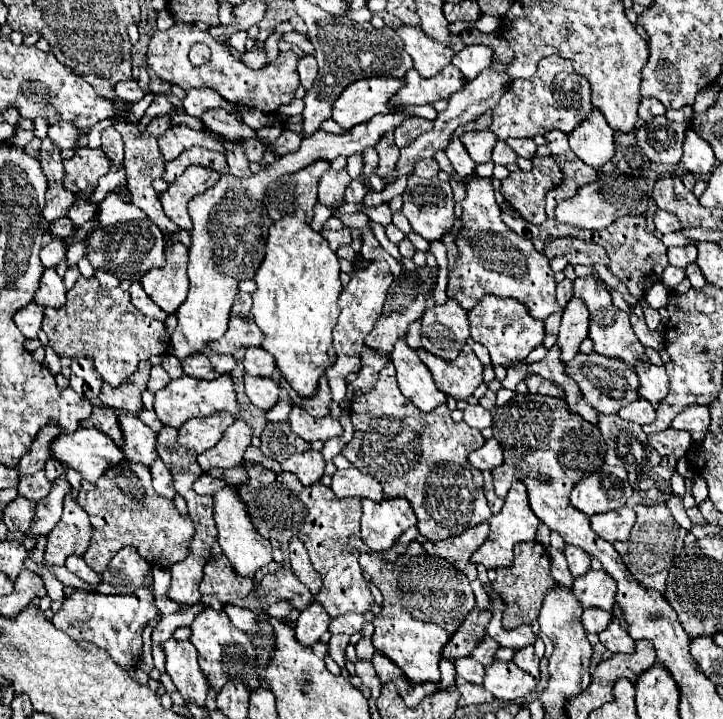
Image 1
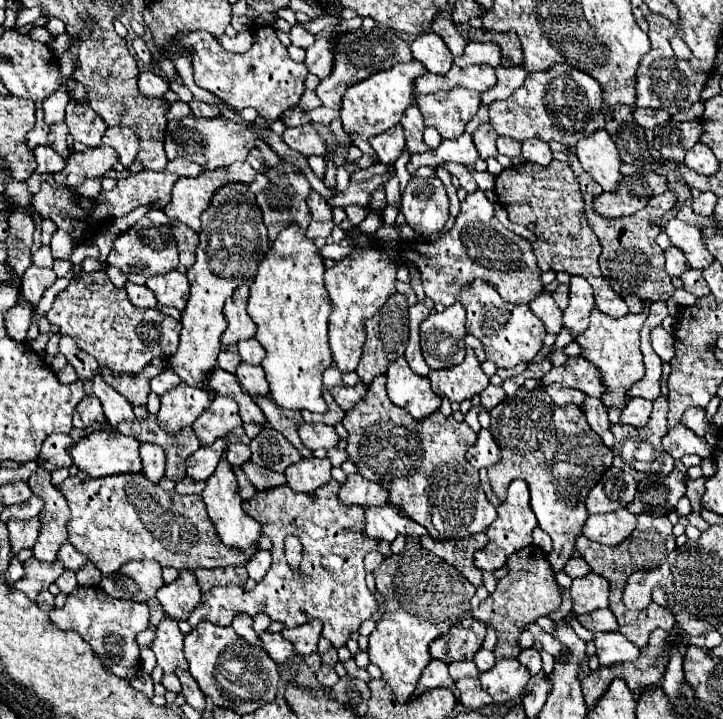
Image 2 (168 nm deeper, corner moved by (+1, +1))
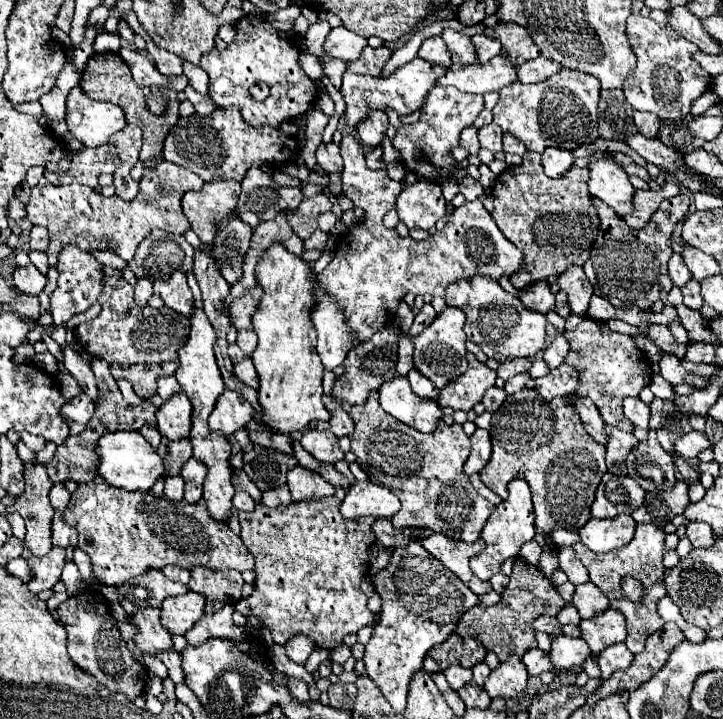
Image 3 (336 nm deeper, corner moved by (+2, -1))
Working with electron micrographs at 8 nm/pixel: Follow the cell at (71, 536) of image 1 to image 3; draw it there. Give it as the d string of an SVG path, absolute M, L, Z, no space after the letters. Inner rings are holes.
M45 465L25 467L25 491L15 499L15 511L25 519L25 545L35 557L51 551L51 527L55 509L49 503L49 489L53 487Z

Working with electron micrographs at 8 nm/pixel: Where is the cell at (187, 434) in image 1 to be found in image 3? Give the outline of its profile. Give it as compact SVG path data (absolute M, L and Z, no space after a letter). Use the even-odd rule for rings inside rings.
M225 389L217 399L213 413L209 415L211 431L221 431L223 435L231 435L237 429L245 427L245 423L255 415L253 407L243 399L243 395Z

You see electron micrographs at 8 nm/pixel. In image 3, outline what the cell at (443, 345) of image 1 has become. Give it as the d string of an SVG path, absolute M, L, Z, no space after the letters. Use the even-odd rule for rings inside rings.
M445 307L443 313L439 313L429 327L425 327L417 337L415 337L415 353L413 353L413 363L415 367L431 379L439 389L443 389L449 379L457 379L461 373L467 371L467 359L465 359L465 313L459 307Z

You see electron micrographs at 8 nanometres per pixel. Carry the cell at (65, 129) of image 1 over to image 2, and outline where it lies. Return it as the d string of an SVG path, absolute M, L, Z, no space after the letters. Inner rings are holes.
M70 101L66 105L66 125L74 141L80 141L86 147L100 147L102 135L106 131L106 121L92 111L88 103Z

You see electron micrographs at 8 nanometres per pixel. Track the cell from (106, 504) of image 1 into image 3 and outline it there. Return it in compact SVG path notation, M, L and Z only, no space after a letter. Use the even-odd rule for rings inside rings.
M97 475L77 485L61 517L77 529L77 547L91 557L93 575L103 585L117 587L151 567L163 569L165 565L183 569L205 565L215 571L235 569L241 573L255 567L253 555L243 545L241 537L235 535L227 523L209 517L203 499L199 503L181 501L179 511L175 501L151 491L121 491L109 487L109 483Z

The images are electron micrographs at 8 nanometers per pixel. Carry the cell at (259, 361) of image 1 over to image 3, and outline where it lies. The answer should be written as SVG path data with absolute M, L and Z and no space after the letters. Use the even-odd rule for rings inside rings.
M247 329L247 331L239 331L239 337L237 337L237 345L241 347L241 351L249 357L255 347L257 347L257 335L253 329Z

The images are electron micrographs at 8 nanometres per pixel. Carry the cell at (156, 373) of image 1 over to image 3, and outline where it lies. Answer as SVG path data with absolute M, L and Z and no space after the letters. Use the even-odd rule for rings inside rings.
M161 377L161 379L157 379L157 395L163 401L167 401L171 395L175 395L179 391L181 391L181 385L177 383L175 377Z

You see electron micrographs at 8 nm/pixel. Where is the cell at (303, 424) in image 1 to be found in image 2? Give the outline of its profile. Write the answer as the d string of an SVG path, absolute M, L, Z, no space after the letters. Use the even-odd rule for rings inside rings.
M302 423L298 427L298 433L300 433L300 439L302 443L308 447L308 449L330 449L330 447L336 447L340 437L336 435L334 427L330 425L308 425L308 423Z

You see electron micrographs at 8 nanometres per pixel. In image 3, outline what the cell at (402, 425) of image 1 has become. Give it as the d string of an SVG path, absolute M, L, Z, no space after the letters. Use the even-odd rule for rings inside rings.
M371 391L363 405L353 405L349 415L355 421L351 451L357 463L367 473L369 481L389 487L401 501L399 513L391 519L393 527L427 527L465 543L479 539L495 505L473 489L469 475L463 471L471 443L459 423L447 425L439 421L433 433L421 433L385 413L377 403L377 391Z

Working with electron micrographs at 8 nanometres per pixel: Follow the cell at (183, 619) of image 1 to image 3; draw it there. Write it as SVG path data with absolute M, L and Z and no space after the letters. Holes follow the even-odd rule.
M335 495L315 501L293 501L291 507L269 509L265 505L257 505L255 511L245 513L239 511L241 523L241 539L245 547L255 557L255 591L239 599L235 611L245 615L247 619L255 617L261 621L263 629L269 629L273 641L283 645L297 633L311 637L317 647L335 649L343 643L343 637L349 633L357 633L363 625L373 623L373 613L367 609L367 595L359 589L361 579L369 569L369 549L375 543L375 535L371 525L375 519L345 519L339 513L339 499Z

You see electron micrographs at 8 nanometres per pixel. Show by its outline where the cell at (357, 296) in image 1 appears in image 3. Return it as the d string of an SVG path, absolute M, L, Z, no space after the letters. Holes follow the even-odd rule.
M343 133L339 147L345 163L341 173L343 193L355 207L365 211L365 219L339 239L333 261L317 275L317 281L325 293L341 305L345 323L349 323L353 331L353 347L369 341L369 329L381 329L389 317L395 315L399 299L403 299L405 293L445 297L445 287L449 283L471 279L473 275L485 275L499 281L501 277L511 277L521 269L523 253L505 239L479 199L457 207L449 215L445 227L425 241L413 241L411 237L403 239L387 229L381 219L387 211L395 208L403 185L389 179L387 171L367 169L363 149L355 135Z

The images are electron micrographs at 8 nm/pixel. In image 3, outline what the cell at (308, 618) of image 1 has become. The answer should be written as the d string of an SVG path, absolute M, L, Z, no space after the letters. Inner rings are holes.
M295 635L293 639L289 639L289 643L285 643L285 651L287 651L289 659L293 659L295 663L301 663L301 665L307 661L313 647L315 647L315 643L307 635Z

